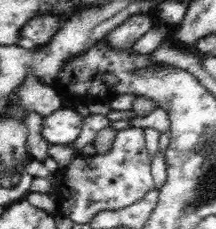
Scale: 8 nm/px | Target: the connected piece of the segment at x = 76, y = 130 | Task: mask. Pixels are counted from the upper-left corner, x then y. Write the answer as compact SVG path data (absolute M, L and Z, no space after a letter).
M69 104L50 116L44 118L42 137L54 145L70 145L80 136L84 127L84 116Z

